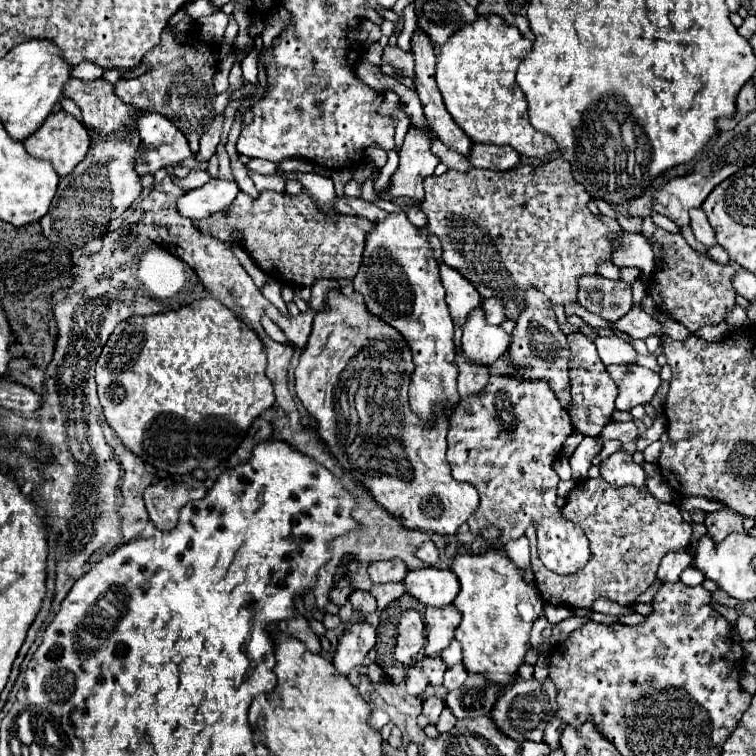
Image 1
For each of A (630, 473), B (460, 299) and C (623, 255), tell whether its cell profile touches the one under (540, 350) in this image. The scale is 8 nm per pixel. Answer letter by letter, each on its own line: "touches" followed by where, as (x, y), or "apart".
A: apart
B: apart
C: apart

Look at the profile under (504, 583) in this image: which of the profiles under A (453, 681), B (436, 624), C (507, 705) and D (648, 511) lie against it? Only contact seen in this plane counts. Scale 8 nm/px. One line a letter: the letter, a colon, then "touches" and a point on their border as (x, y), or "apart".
A: touches (465, 669)
B: touches (460, 620)
C: touches (512, 682)
D: touches (539, 593)

